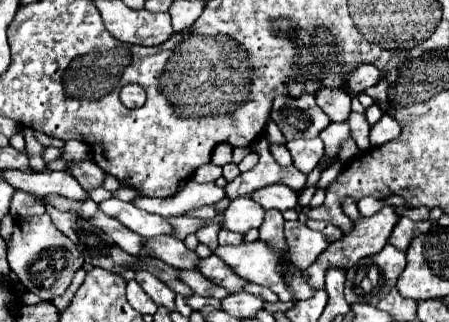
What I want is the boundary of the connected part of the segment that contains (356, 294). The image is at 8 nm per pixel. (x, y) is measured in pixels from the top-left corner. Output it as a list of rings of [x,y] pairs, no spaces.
[[[386,245],[380,253],[368,255],[346,271],[344,297],[352,303],[378,305],[384,295],[396,285],[406,267],[406,255],[394,245]]]

